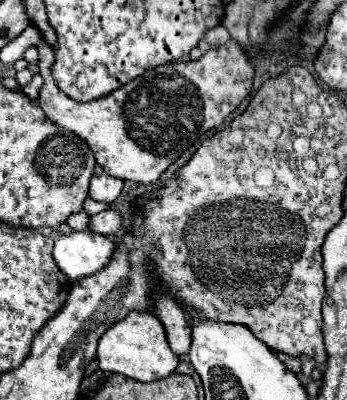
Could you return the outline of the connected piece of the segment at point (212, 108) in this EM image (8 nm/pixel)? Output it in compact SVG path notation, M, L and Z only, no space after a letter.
M42 42L38 50L38 68L44 76L38 102L46 116L60 128L72 130L80 136L90 146L106 174L130 178L138 184L156 182L168 164L172 164L194 140L200 138L200 132L220 126L252 92L254 68L246 52L232 42L208 50L196 62L158 66L112 94L92 102L76 102L64 96L50 74L52 48Z

